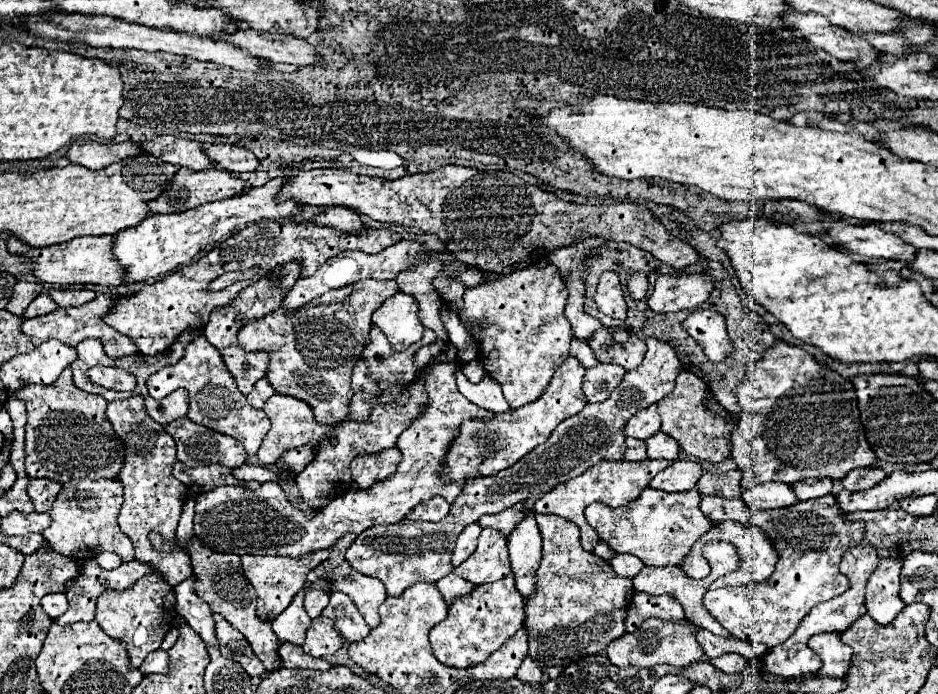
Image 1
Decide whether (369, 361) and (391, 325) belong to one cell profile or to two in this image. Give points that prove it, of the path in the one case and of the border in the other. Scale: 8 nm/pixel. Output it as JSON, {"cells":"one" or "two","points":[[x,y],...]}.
{"cells":"two","points":[[373,323],[382,329],[388,342],[390,342],[396,352],[403,352],[408,346],[418,343],[418,340],[422,339],[425,329]]}

